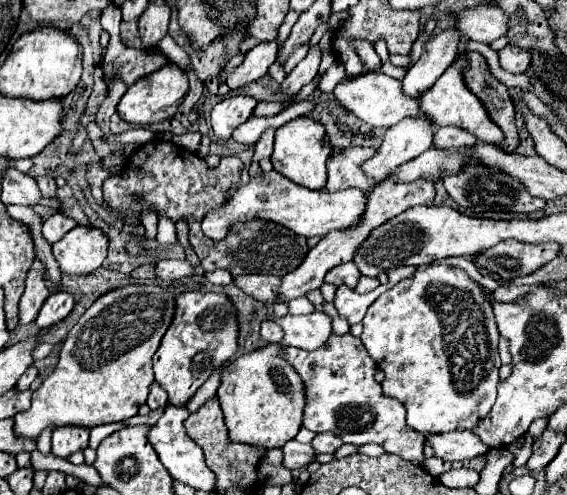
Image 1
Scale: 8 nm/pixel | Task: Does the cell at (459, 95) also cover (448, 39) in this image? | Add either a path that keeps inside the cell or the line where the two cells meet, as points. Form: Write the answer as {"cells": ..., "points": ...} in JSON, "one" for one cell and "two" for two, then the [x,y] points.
{"cells":"two","points":[[418,99],[423,92],[433,87],[439,76],[451,64],[454,64],[457,56],[462,51]]}

